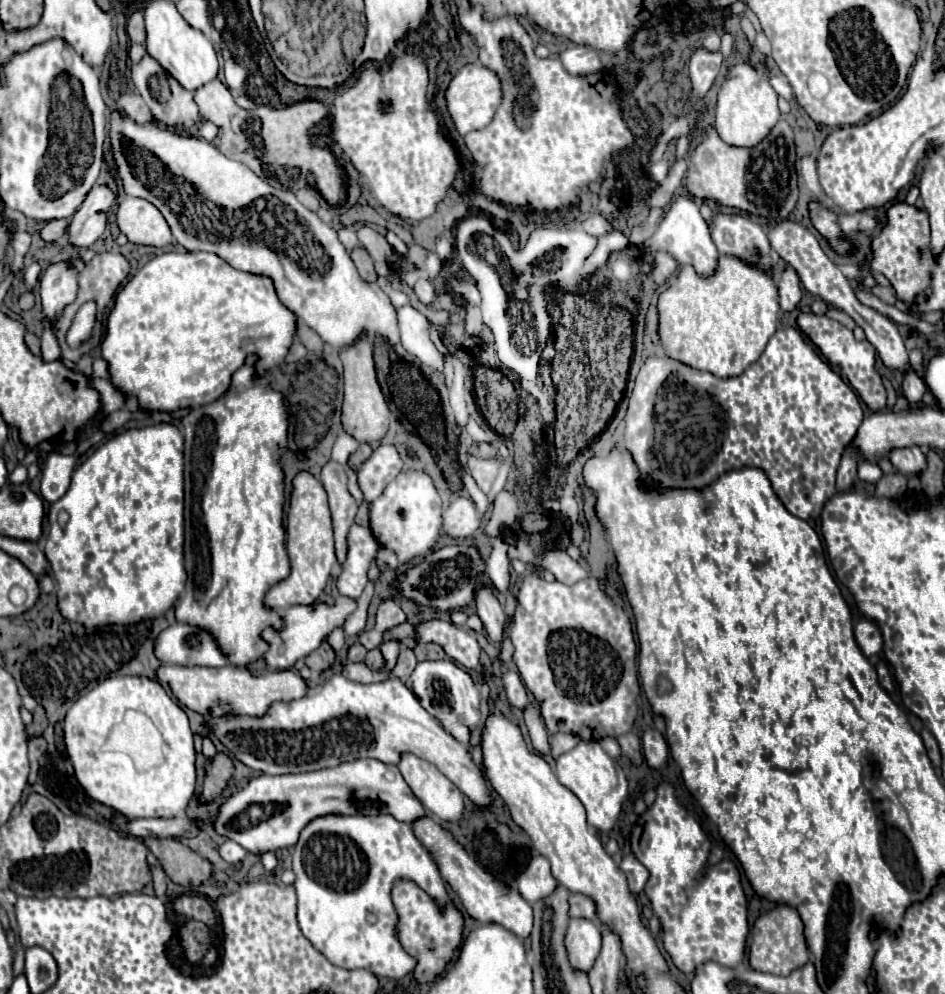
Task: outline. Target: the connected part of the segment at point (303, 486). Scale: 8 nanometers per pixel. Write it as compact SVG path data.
M298 472L292 480L292 496L290 496L290 512L286 526L286 550L290 556L292 572L286 580L272 586L266 594L268 608L288 608L294 604L314 604L328 578L330 570L336 562L334 552L334 536L332 536L332 518L326 500L324 486L310 472Z

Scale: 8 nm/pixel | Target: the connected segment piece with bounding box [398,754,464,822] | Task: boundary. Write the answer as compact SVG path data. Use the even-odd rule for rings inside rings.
M402 754L398 764L404 780L424 808L446 822L458 822L464 816L460 790L430 762L414 754Z

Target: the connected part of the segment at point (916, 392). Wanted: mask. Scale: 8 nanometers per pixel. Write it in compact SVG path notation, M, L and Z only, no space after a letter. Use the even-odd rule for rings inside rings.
M910 370L910 372L904 376L904 382L902 382L902 394L904 394L906 400L910 402L910 406L918 404L918 402L922 400L924 392L926 392L926 384L924 384L924 380L918 378L918 376Z

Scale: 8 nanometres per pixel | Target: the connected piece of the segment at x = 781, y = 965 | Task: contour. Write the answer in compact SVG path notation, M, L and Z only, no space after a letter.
M776 906L768 914L770 916L764 914L754 922L748 960L750 960L750 966L758 972L788 976L792 970L804 966L808 962L808 948L806 948L806 940L802 934L802 930L804 930L802 920L800 920L798 912L790 906Z

